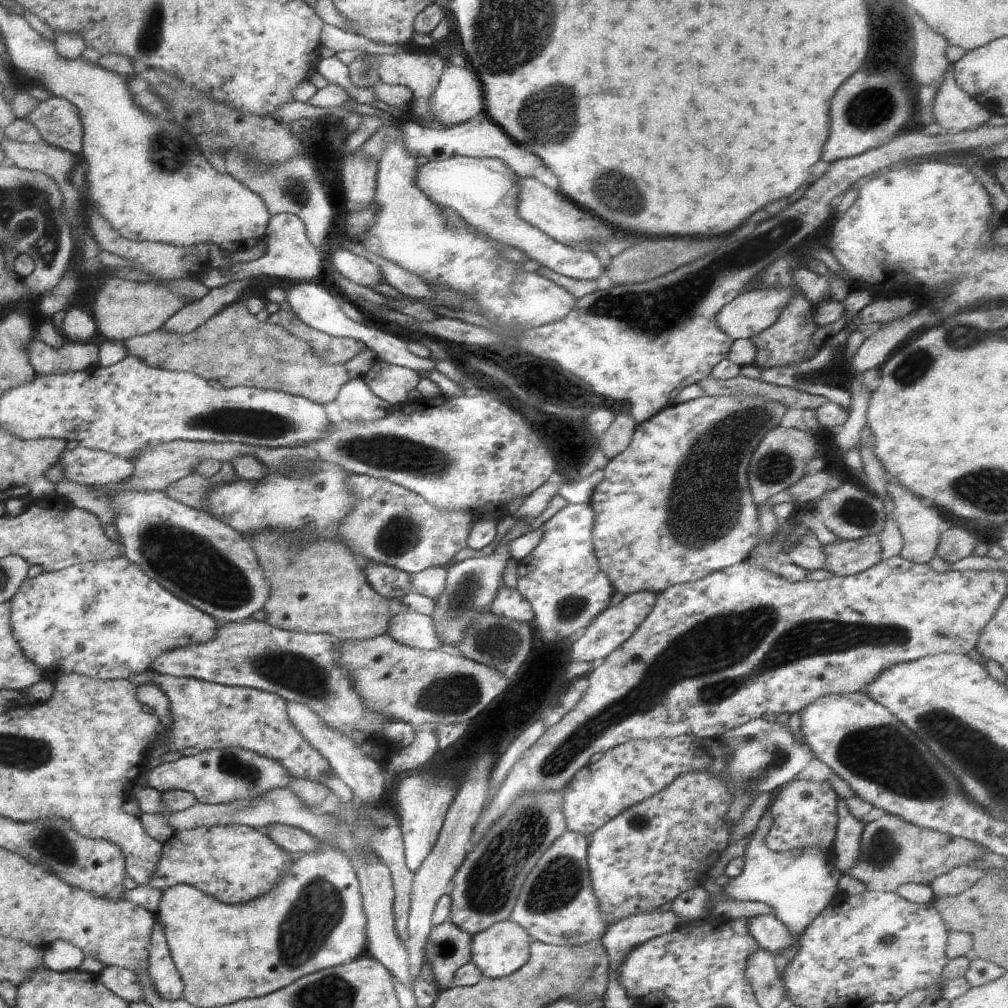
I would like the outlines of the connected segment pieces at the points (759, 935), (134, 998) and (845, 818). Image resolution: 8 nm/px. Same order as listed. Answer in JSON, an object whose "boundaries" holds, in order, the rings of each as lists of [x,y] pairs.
{"boundaries":[[[[774,915],[750,917],[748,930],[756,939],[758,947],[773,952],[778,957],[797,942],[789,928]]],[[[112,965],[104,966],[99,975],[104,986],[127,1003],[144,1001],[143,986],[134,971]]],[[[837,798],[836,810],[839,816],[837,833],[833,842],[835,866],[839,871],[849,871],[860,856],[860,839],[865,822],[856,819],[846,807],[846,799]]]]}

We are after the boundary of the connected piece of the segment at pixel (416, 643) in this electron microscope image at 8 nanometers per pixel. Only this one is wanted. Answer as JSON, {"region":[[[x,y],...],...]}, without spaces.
{"region":[[[400,611],[391,616],[387,635],[401,645],[423,651],[442,649],[433,618],[416,611]]]}

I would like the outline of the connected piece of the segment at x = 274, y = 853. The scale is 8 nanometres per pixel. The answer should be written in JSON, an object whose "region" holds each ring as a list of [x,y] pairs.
{"region":[[[248,825],[194,827],[179,831],[162,845],[154,879],[148,884],[161,893],[171,886],[192,885],[227,905],[267,895],[280,884],[291,859],[273,840]]]}

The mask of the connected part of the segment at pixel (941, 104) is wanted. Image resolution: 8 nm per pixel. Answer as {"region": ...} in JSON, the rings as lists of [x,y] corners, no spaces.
{"region":[[[952,64],[934,96],[931,113],[938,126],[953,133],[981,127],[992,115],[956,84]]]}

